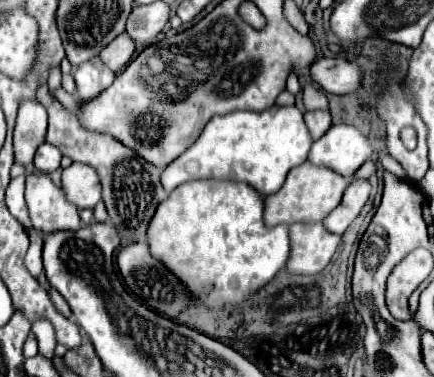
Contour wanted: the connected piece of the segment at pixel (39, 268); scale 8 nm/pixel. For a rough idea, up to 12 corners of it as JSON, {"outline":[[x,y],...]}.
{"outline":[[29,229],[25,267],[33,277],[43,273],[43,235]]}

